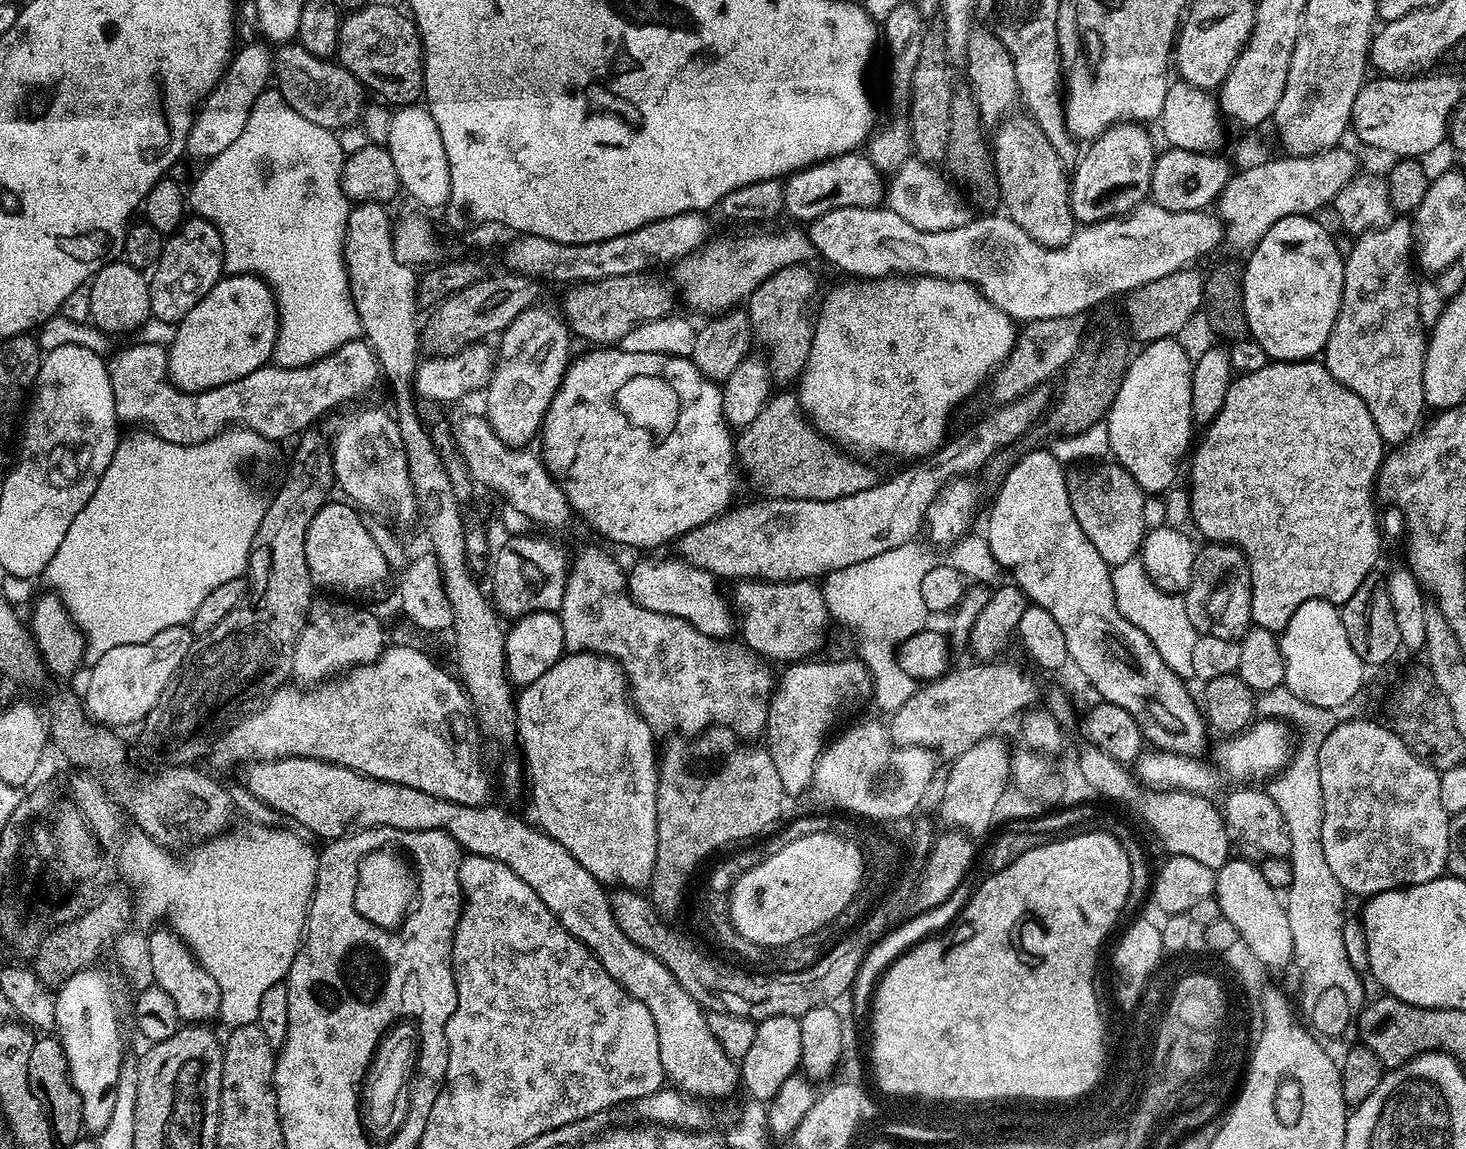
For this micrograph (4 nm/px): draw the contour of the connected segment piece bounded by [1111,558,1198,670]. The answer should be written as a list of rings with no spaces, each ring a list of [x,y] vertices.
[[[1140,558],[1122,562],[1111,569],[1111,574],[1116,605],[1123,616],[1134,622],[1138,630],[1145,632],[1154,642],[1154,646],[1159,648],[1173,665],[1184,670],[1191,669],[1198,631],[1192,623],[1185,597],[1160,587],[1155,579],[1148,575]]]

